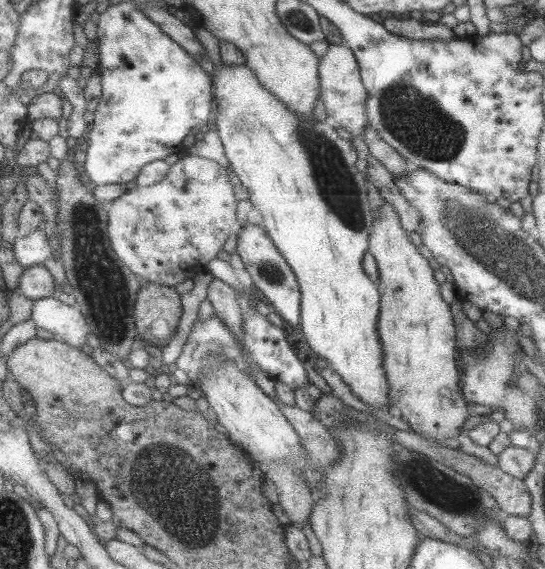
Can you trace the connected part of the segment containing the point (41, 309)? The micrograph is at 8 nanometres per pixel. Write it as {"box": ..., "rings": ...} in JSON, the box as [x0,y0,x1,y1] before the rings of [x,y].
{"box":[33,296,91,349],"rings":[[[49,296],[36,300],[33,320],[38,327],[54,334],[66,344],[81,349],[87,344],[87,334],[91,332],[87,319],[77,304],[64,304]]]}

